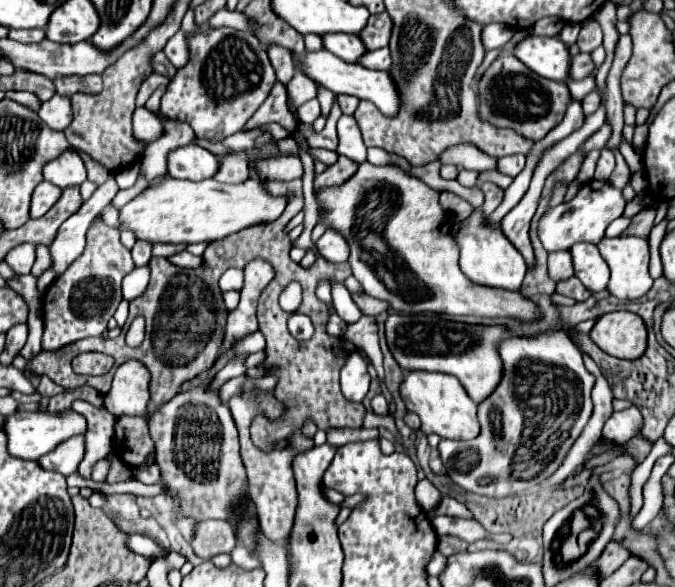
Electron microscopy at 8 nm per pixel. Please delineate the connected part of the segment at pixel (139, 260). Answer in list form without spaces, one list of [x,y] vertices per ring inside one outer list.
[[[136,242],[136,246],[132,248],[132,258],[136,262],[136,266],[146,266],[152,258],[152,246],[150,242]]]

